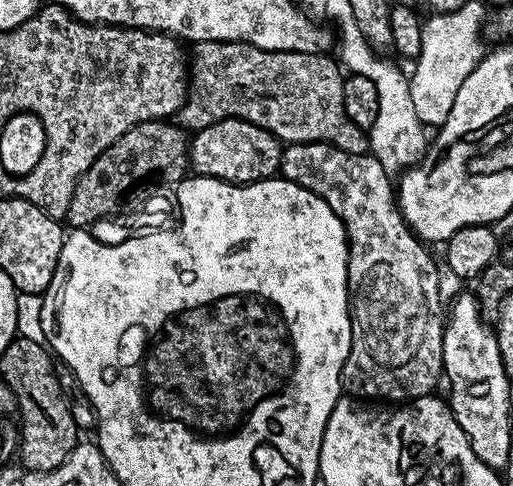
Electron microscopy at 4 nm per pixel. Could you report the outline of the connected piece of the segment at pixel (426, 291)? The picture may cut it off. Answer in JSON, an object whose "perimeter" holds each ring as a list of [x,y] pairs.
{"perimeter":[[[288,144],[284,147],[281,166],[279,167],[282,179],[293,182],[321,198],[337,214],[337,218],[343,223],[343,229],[347,231],[347,298],[351,309],[351,349],[349,358],[343,367],[343,387],[344,393],[355,398],[370,398],[375,402],[410,402],[418,396],[430,396],[436,391],[435,387],[441,384],[443,376],[443,326],[445,323],[445,304],[443,308],[444,293],[441,291],[439,282],[440,265],[435,265],[433,257],[427,253],[428,245],[420,240],[408,228],[403,216],[399,213],[397,203],[397,188],[392,177],[381,166],[381,162],[376,156],[364,154],[349,154],[340,148],[334,148],[332,144]]]}

